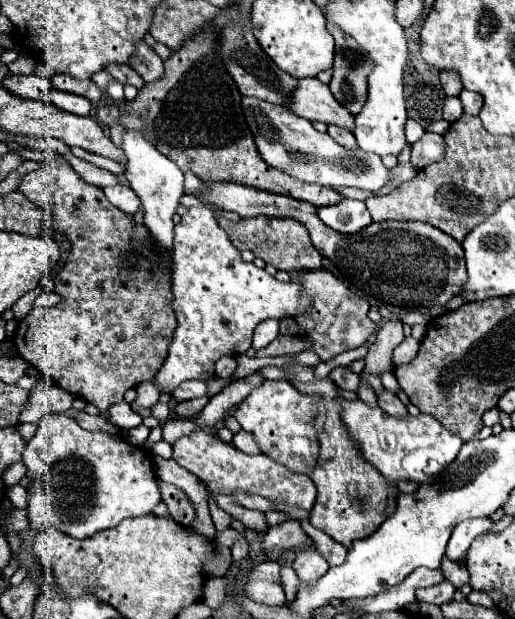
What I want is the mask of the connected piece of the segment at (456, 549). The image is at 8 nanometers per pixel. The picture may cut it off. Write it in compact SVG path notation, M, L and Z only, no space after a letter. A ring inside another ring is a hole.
M473 518L473 520L465 520L461 524L457 524L457 528L451 534L451 540L447 544L447 556L451 560L459 560L467 550L469 544L479 536L491 530L491 520L489 518Z

